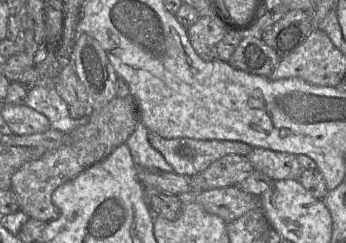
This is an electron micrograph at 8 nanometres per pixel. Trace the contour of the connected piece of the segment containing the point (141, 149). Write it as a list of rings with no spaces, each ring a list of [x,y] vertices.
[[[139,122],[135,131],[126,140],[136,167],[155,167],[164,172],[173,172],[172,166],[148,141],[148,129]]]

